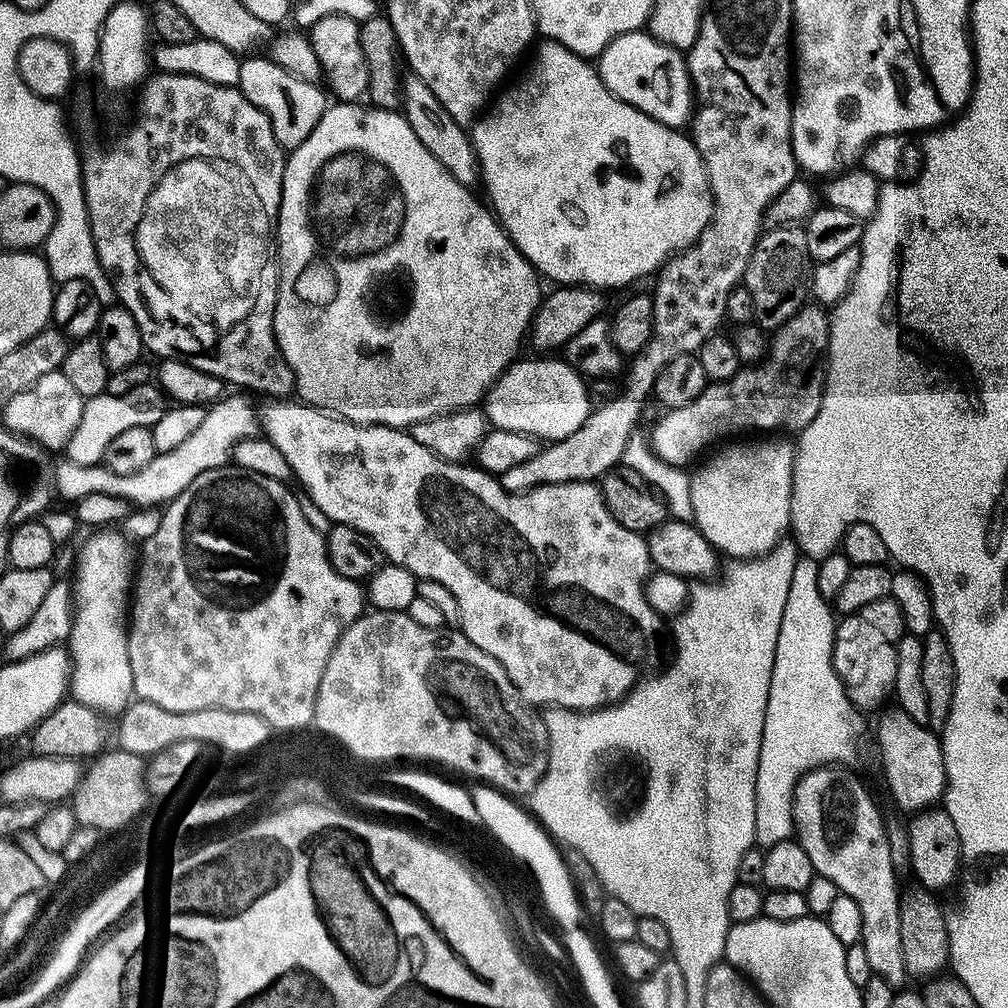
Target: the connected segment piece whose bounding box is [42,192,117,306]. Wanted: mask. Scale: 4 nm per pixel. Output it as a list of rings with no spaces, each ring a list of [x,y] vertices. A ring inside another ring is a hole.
[[[83,192],[74,198],[76,200],[72,200],[66,206],[62,220],[54,222],[52,233],[44,240],[42,245],[44,261],[48,264],[48,270],[57,285],[65,284],[71,280],[90,282],[90,286],[94,286],[94,294],[98,294],[100,305],[115,305],[117,303],[116,285],[108,271],[101,266],[96,253],[96,243],[92,237],[92,227],[90,226],[90,214],[86,206],[86,194]]]

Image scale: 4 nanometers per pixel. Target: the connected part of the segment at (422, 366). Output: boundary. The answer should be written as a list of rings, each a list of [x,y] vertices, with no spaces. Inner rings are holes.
[[[336,102],[325,111],[324,117],[318,122],[318,126],[314,128],[310,134],[310,138],[306,138],[306,142],[302,142],[302,146],[291,149],[287,153],[284,161],[284,177],[282,178],[282,202],[280,203],[280,213],[277,216],[277,242],[278,242],[278,267],[280,266],[280,276],[278,275],[278,283],[276,285],[276,313],[274,314],[274,334],[276,335],[276,344],[280,348],[280,353],[286,358],[286,362],[291,366],[292,373],[296,376],[295,391],[300,392],[299,399],[303,403],[314,407],[322,408],[326,412],[333,413],[343,419],[350,420],[354,424],[385,424],[391,428],[407,429],[409,426],[422,423],[432,417],[440,416],[444,413],[456,412],[460,409],[471,408],[479,405],[485,399],[489,388],[496,382],[496,377],[517,359],[516,351],[520,348],[520,340],[516,336],[520,336],[529,331],[532,326],[532,317],[536,315],[536,309],[542,303],[542,291],[540,292],[541,277],[538,275],[532,263],[524,255],[516,249],[516,243],[508,236],[504,228],[500,225],[499,219],[494,215],[491,207],[487,203],[476,201],[476,196],[472,193],[473,189],[469,185],[458,182],[448,171],[442,166],[442,162],[438,162],[438,158],[434,158],[434,154],[430,154],[430,150],[426,150],[426,146],[422,146],[422,142],[418,142],[418,134],[414,134],[414,130],[410,130],[410,126],[406,122],[406,118],[399,111],[387,112],[375,106],[367,106],[368,108],[360,108],[356,102]],[[492,335],[492,340],[484,341],[480,336]]]

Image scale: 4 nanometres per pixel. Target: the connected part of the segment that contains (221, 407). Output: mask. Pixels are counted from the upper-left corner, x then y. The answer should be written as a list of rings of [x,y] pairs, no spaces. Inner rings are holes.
[[[236,394],[240,396],[225,395],[217,400],[204,413],[204,421],[202,426],[198,426],[198,430],[194,430],[194,434],[190,434],[190,438],[186,438],[186,442],[182,442],[182,446],[175,447],[169,452],[157,454],[148,466],[142,468],[138,473],[122,474],[114,473],[111,469],[105,467],[103,463],[99,464],[79,464],[73,460],[64,458],[60,464],[55,465],[56,472],[56,490],[59,499],[71,500],[77,502],[90,496],[90,494],[106,494],[112,495],[114,498],[122,499],[129,506],[139,506],[141,509],[155,508],[157,506],[167,505],[175,496],[182,494],[182,490],[186,490],[186,486],[190,486],[190,482],[194,482],[194,478],[198,478],[198,474],[206,474],[206,470],[214,470],[215,468],[225,467],[232,459],[232,453],[240,447],[241,443],[249,440],[258,432],[258,408],[247,400],[249,397],[244,394]]]

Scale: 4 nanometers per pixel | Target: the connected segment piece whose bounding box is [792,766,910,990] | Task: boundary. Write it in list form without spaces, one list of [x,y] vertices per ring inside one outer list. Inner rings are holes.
[[[825,766],[816,768],[800,777],[796,785],[796,794],[792,798],[792,816],[795,820],[795,839],[806,850],[816,875],[830,878],[838,886],[840,895],[854,900],[861,911],[862,930],[859,943],[866,950],[870,961],[870,970],[881,976],[893,990],[900,990],[909,983],[906,970],[906,958],[902,958],[902,918],[900,905],[902,891],[896,882],[898,865],[893,862],[888,842],[886,823],[880,818],[880,812],[868,793],[868,788],[846,766]]]

